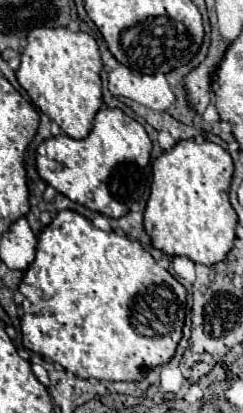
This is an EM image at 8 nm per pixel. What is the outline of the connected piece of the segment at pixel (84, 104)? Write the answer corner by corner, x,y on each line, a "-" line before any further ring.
34,28
28,34
16,78
36,108
56,122
64,134
80,140
88,136
92,120
102,104
100,70
102,60
98,44
90,34
72,32
68,28

